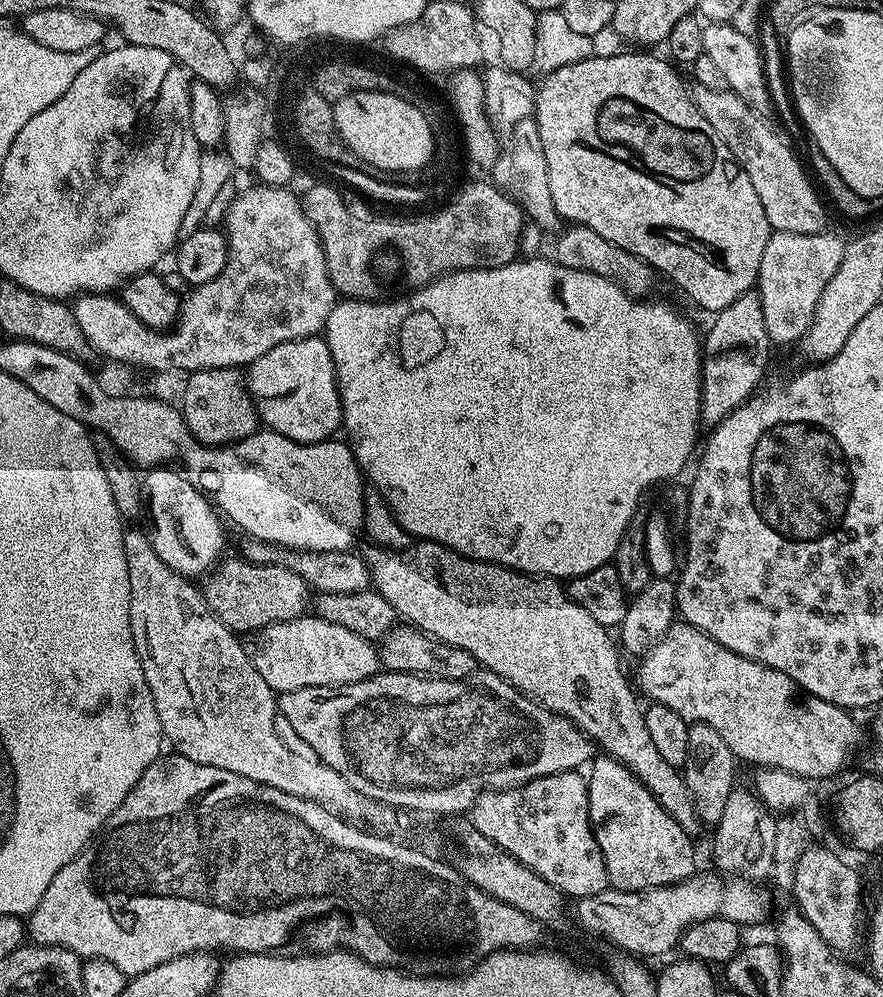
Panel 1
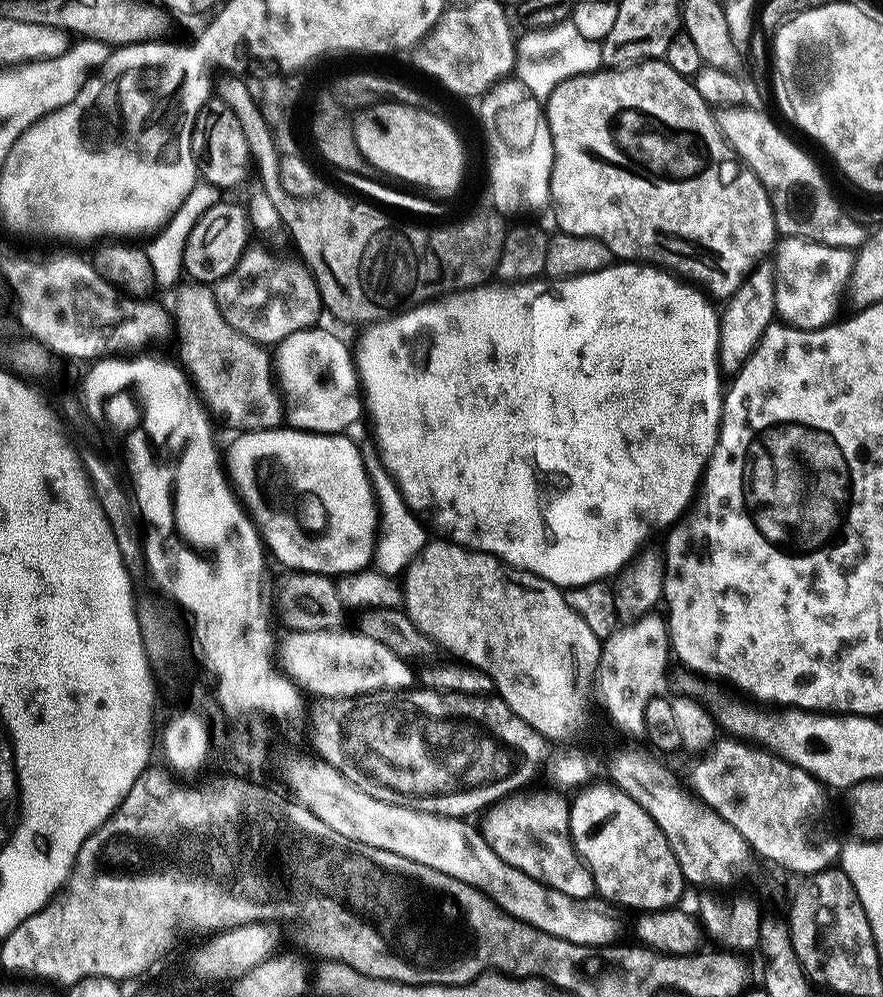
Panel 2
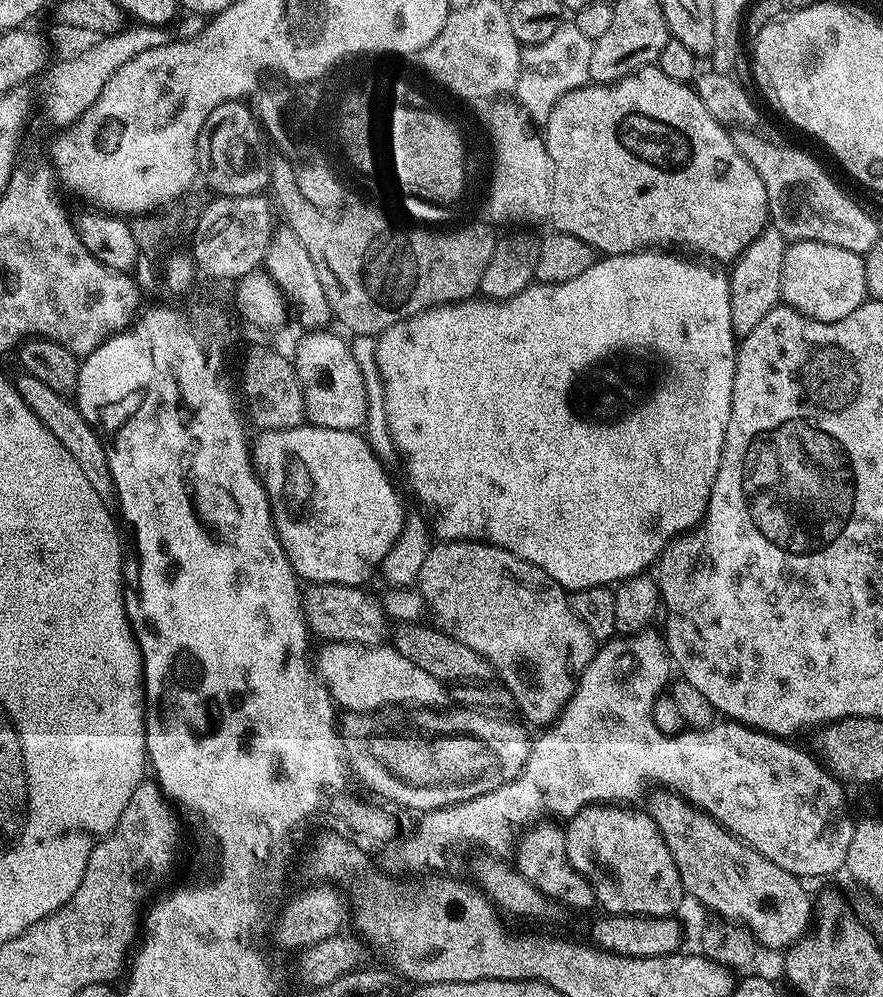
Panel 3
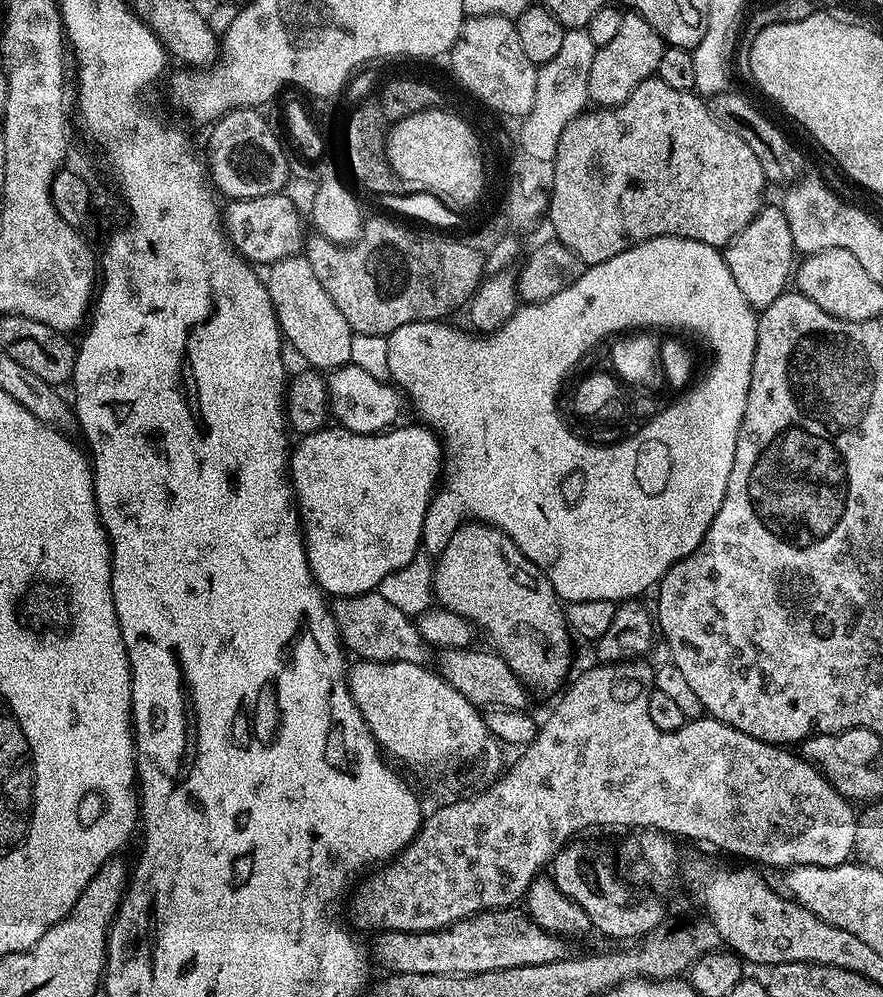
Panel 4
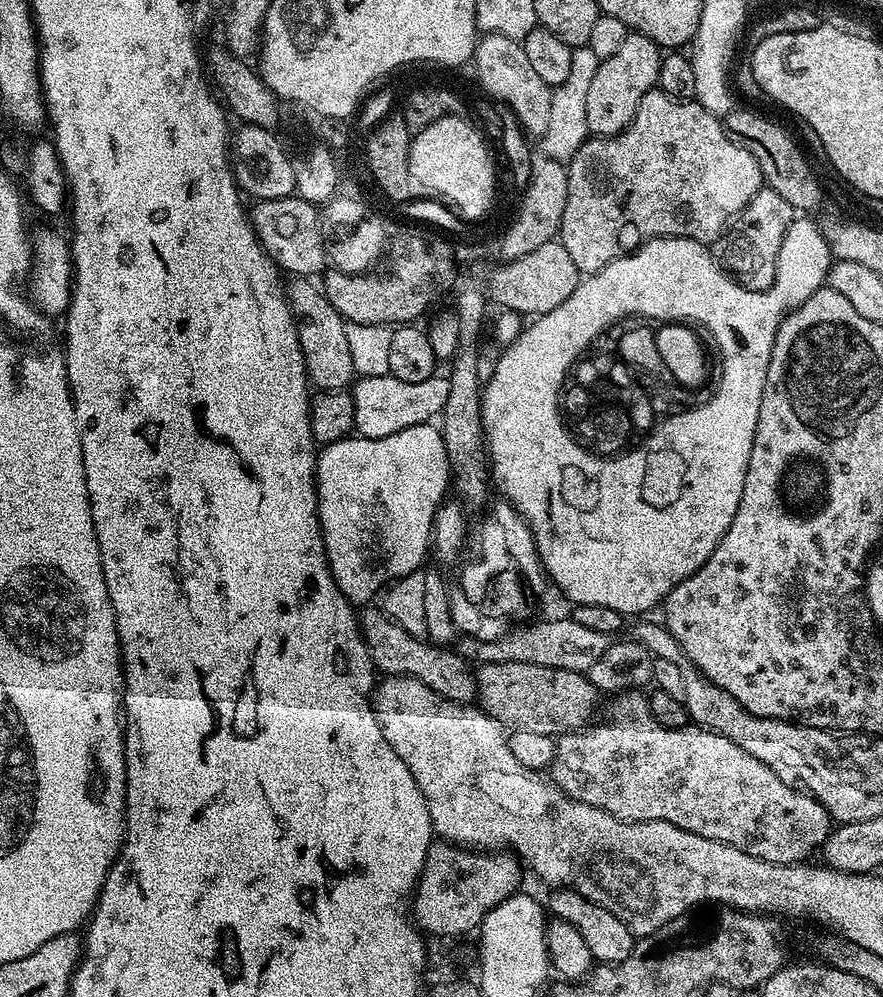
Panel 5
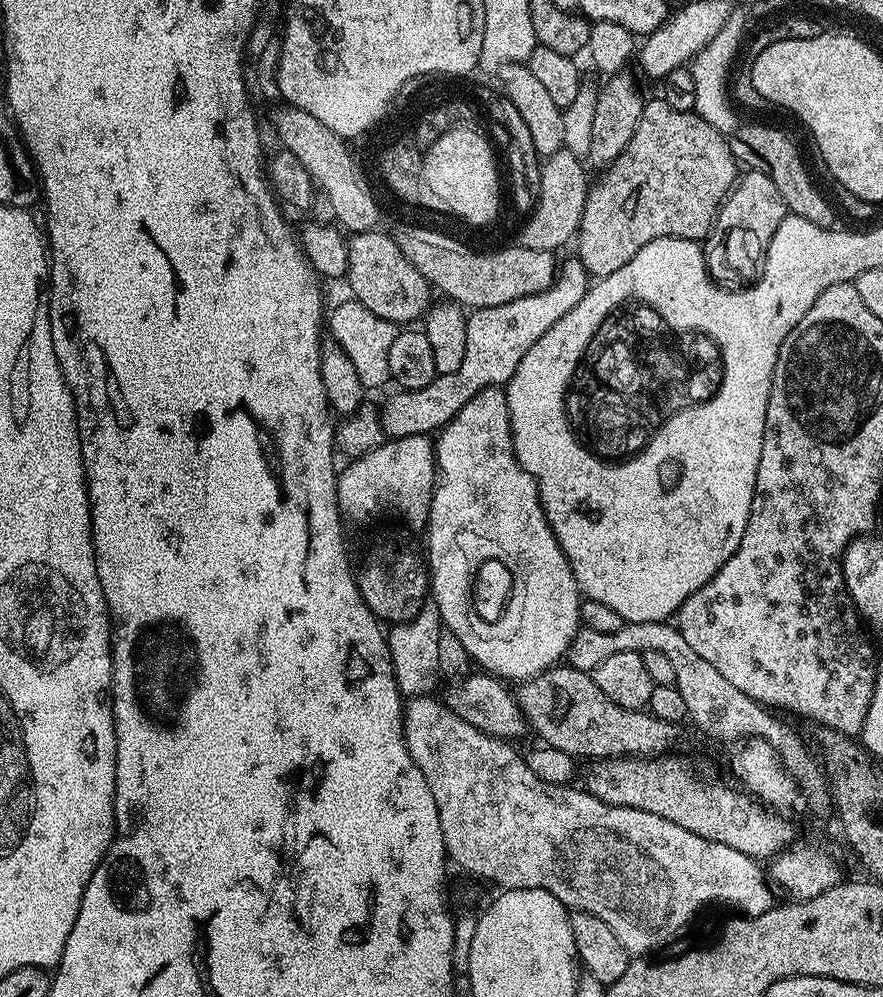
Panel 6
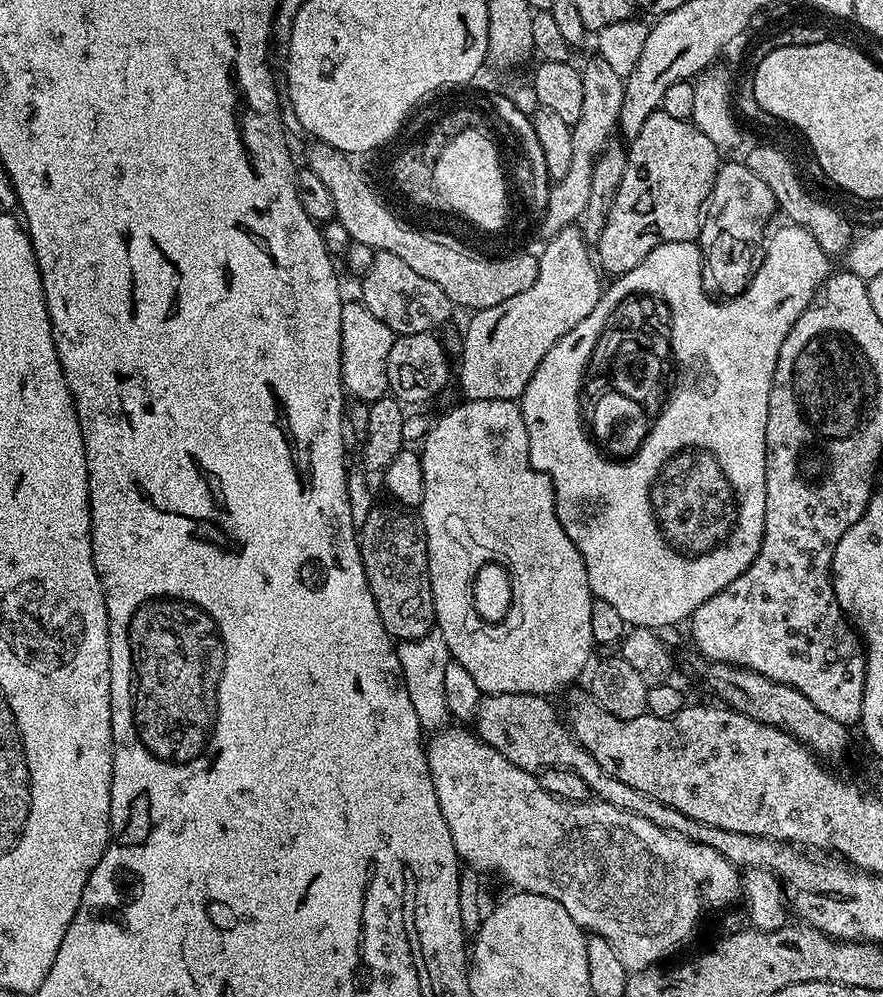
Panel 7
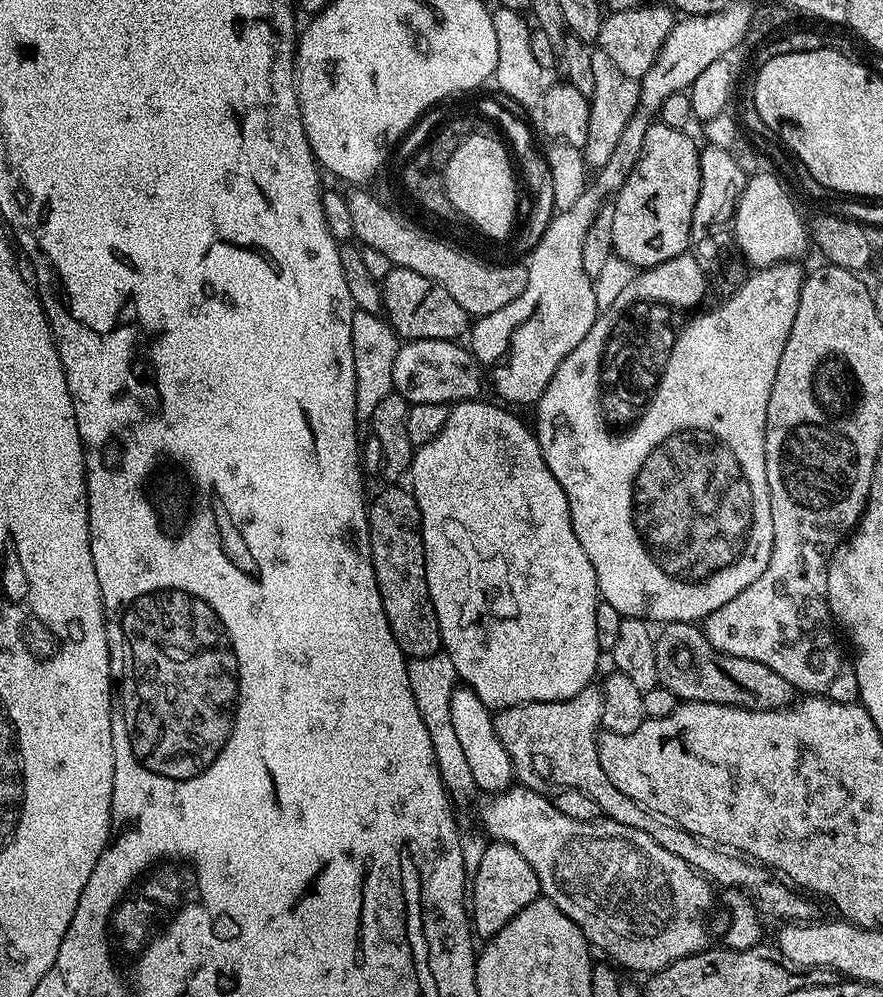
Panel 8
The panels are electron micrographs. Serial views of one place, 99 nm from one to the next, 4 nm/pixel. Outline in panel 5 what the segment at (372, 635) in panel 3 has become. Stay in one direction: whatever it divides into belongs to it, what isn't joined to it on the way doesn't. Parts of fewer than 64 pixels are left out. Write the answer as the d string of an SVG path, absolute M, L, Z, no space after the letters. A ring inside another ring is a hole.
M376 606L363 609L359 617L360 630L364 633L364 641L372 651L372 662L377 673L384 676L409 676L434 690L455 704L471 705L477 699L476 678L469 661L456 650L437 647L427 639L411 636L398 622L390 619L384 611ZM365 611L365 612L364 612ZM470 667L470 669L468 669Z

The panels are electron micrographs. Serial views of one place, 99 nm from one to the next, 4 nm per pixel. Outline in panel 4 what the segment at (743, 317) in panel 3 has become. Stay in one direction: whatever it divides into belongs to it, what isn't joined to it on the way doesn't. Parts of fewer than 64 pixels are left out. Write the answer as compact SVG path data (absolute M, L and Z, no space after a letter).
M761 207L760 213L727 244L722 252L738 290L742 290L742 298L746 298L746 302L754 310L762 310L766 306L770 306L770 302L774 302L774 298L778 298L785 292L789 287L790 277L794 272L794 261L798 256L790 234L790 222L786 222L783 207L768 207Z

